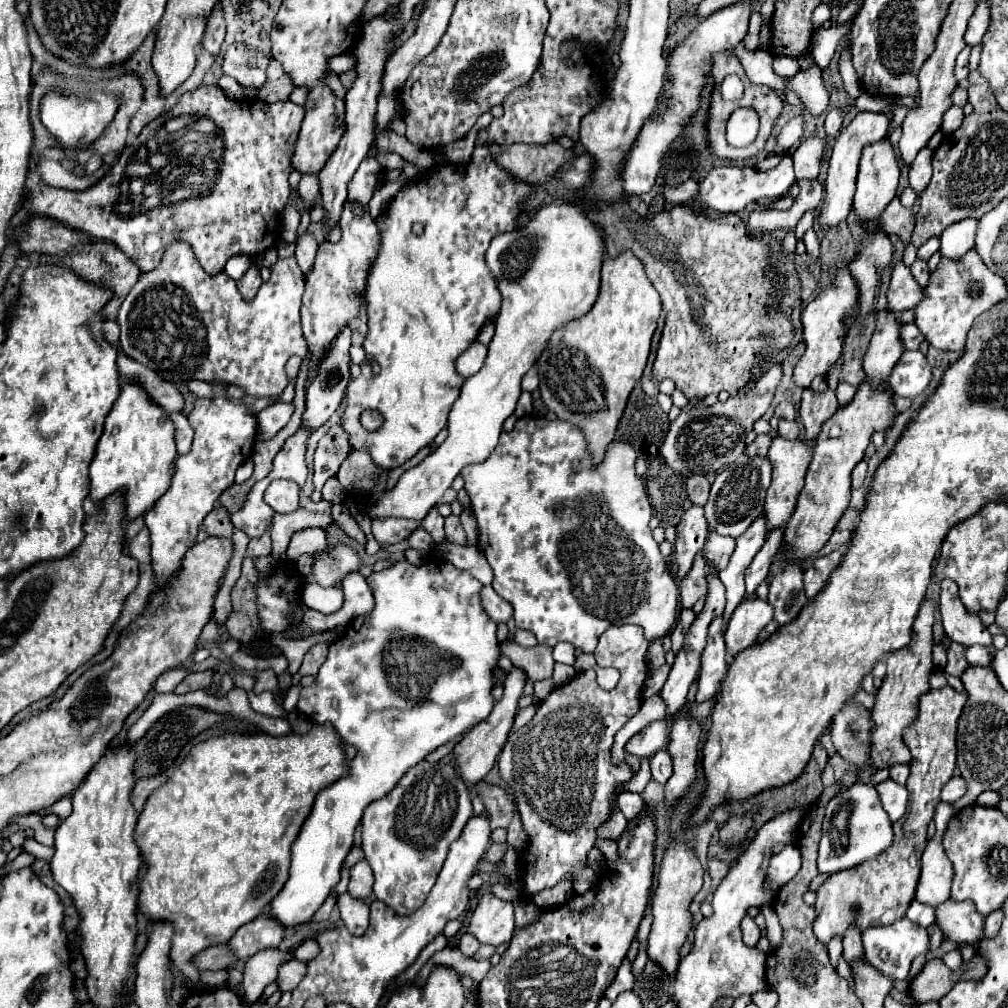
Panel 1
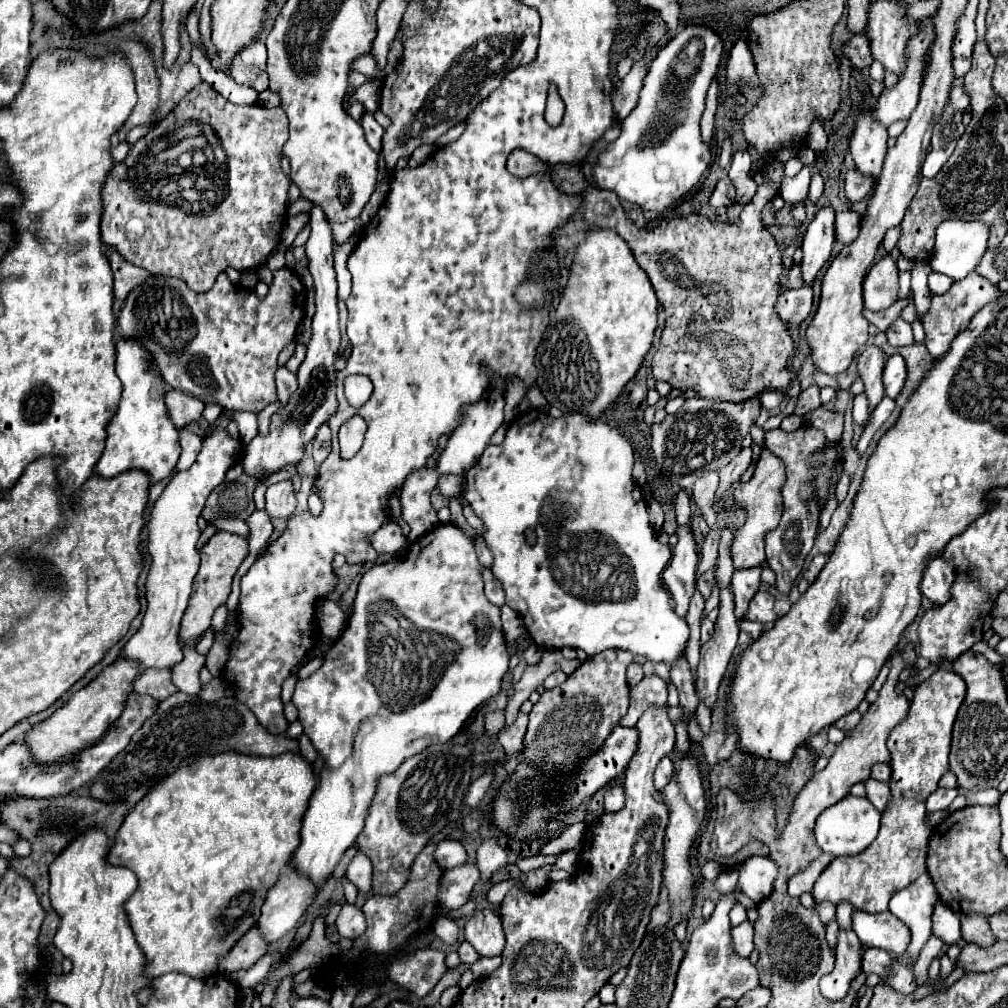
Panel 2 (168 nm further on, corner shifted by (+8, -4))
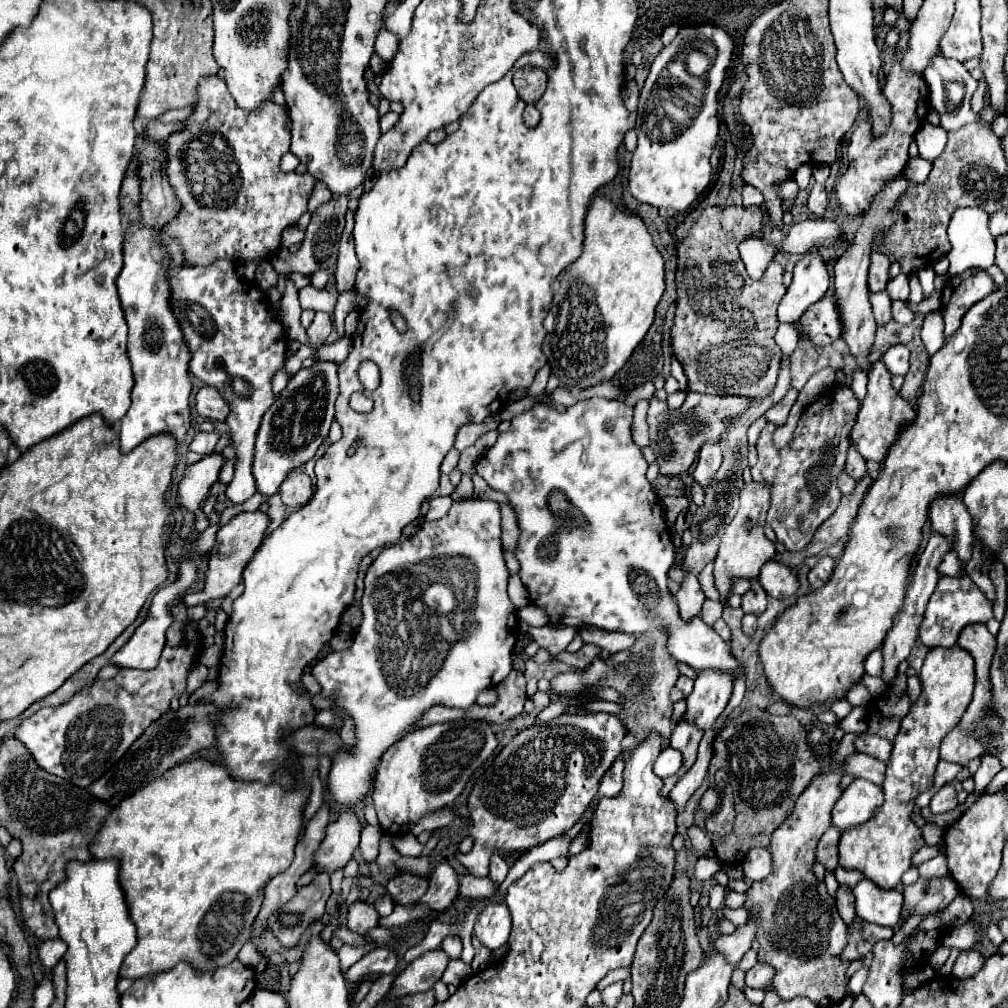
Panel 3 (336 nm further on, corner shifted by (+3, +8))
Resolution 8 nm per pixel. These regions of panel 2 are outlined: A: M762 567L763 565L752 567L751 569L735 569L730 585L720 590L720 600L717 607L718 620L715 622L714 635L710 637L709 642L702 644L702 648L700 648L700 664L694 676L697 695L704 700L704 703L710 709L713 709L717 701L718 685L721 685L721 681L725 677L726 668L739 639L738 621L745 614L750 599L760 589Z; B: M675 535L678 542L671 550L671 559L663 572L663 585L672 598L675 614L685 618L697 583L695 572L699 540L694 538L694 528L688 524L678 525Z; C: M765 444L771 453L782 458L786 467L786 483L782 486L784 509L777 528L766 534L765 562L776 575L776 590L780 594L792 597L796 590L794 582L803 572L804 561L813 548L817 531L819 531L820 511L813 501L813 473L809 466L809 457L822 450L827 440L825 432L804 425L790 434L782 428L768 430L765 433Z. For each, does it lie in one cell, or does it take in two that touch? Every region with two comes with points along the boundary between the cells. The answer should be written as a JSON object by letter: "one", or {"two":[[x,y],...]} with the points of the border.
{"A":{"two":[[730,584],[733,592],[734,613],[739,618]]},"B":"one","C":"one"}

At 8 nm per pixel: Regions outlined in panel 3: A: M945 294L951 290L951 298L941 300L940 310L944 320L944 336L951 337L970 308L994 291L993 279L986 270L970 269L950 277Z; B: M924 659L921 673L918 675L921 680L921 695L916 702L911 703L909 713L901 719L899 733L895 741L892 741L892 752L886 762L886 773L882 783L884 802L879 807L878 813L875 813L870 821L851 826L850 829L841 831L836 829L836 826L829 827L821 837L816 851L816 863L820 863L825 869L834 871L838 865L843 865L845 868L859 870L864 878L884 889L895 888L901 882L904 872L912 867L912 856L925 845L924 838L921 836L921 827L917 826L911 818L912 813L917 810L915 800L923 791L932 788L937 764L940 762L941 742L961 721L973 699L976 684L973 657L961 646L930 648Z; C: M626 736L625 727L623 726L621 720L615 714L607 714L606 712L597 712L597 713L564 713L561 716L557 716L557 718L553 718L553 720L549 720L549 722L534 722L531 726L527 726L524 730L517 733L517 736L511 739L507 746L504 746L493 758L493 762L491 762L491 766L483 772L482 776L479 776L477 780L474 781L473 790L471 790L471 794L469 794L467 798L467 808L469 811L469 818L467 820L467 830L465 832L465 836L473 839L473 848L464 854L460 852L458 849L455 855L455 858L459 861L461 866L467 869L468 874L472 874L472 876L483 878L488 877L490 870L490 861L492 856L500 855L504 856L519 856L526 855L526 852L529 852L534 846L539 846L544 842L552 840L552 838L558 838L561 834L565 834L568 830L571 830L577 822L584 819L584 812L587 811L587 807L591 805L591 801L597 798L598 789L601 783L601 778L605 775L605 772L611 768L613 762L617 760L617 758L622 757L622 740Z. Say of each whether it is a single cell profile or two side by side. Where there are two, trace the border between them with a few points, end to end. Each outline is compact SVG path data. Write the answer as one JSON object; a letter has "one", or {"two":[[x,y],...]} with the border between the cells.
{"A":"one","B":{"two":[[842,831],[837,844],[839,864]]},"C":"one"}

